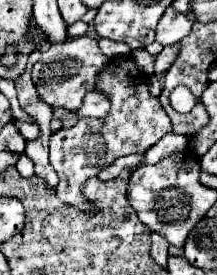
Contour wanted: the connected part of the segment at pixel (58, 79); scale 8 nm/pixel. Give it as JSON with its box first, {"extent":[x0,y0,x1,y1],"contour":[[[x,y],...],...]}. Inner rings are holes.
{"extent":[33,37,107,111],"contour":[[[75,37],[61,45],[51,45],[41,53],[41,59],[33,65],[33,83],[39,97],[51,107],[63,107],[75,111],[81,107],[85,93],[95,89],[99,71],[107,65],[107,57],[101,53],[99,45],[91,37]]]}

